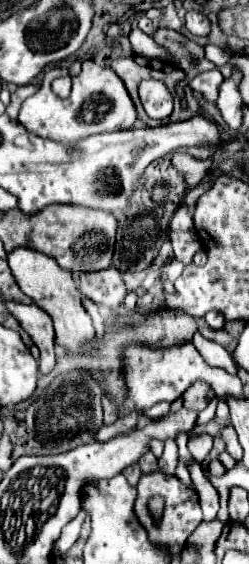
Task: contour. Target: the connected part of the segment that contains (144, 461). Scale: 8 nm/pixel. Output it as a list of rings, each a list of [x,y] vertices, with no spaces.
[[[145,453],[145,455],[139,459],[139,467],[141,467],[141,473],[159,471],[159,465],[157,465],[157,459],[155,459],[153,453]]]

